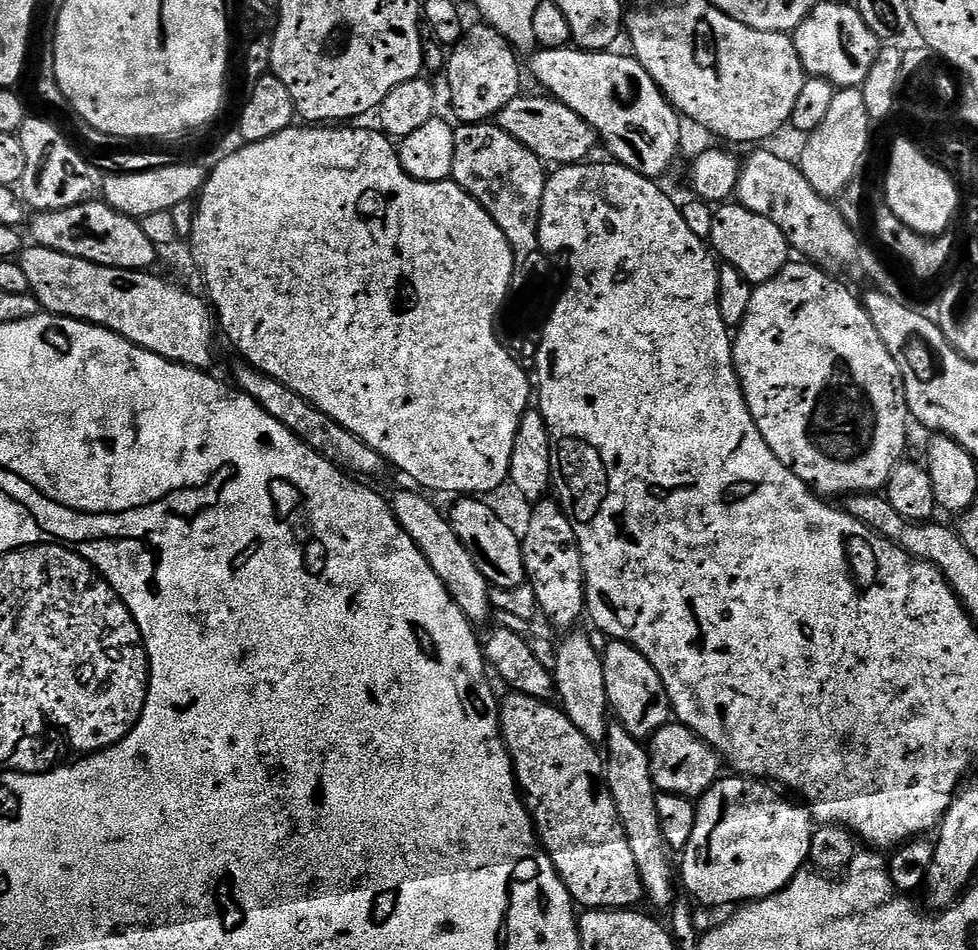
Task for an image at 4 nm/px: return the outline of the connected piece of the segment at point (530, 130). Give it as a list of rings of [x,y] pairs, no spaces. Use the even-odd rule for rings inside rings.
[[[521,94],[510,101],[498,117],[500,128],[549,165],[563,166],[587,161],[591,157],[588,155],[591,154],[592,147],[598,144],[596,131],[578,113],[570,110],[570,106],[551,95],[540,95],[544,96]]]

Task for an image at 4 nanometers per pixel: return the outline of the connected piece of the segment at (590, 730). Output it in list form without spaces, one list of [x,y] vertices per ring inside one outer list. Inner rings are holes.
[[[580,630],[573,631],[564,641],[559,641],[556,650],[556,696],[565,714],[586,734],[593,744],[600,746],[608,739],[610,723],[610,705],[606,694],[606,670],[601,649],[592,645],[588,636],[583,636]],[[561,700],[561,701],[560,701]],[[609,716],[609,717],[608,717]]]

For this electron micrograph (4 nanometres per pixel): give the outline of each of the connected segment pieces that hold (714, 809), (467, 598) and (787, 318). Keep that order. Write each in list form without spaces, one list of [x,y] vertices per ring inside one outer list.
[[[728,774],[721,778],[710,791],[699,797],[698,803],[696,804],[696,822],[693,836],[689,841],[686,855],[684,856],[688,856],[684,860],[684,884],[688,887],[689,894],[687,893],[687,895],[691,897],[693,901],[699,902],[698,900],[701,900],[704,904],[732,904],[731,906],[740,906],[745,902],[764,900],[768,896],[774,896],[777,892],[781,892],[798,873],[805,871],[806,865],[809,863],[812,855],[814,821],[811,812],[808,811],[803,803],[795,804],[794,801],[787,800],[783,794],[785,795],[779,787],[773,786],[771,783],[759,778],[749,778],[739,774]]]
[[[412,491],[416,492],[396,492],[390,496],[392,512],[396,516],[396,521],[406,535],[416,543],[418,550],[422,550],[426,562],[430,562],[434,574],[438,574],[438,578],[444,583],[456,605],[467,614],[473,625],[481,626],[480,624],[487,622],[488,615],[493,615],[494,612],[491,602],[492,588],[488,579],[484,577],[482,570],[478,570],[478,562],[474,562],[470,550],[466,550],[466,546],[462,546],[458,534],[454,534],[451,519],[445,513],[443,516],[427,500],[429,497],[423,491]]]
[[[789,262],[777,276],[770,278],[770,282],[753,287],[748,313],[735,333],[732,357],[740,379],[739,383],[748,402],[748,409],[758,430],[762,430],[762,438],[766,438],[770,450],[774,450],[774,454],[795,476],[807,482],[809,488],[828,498],[833,498],[832,496],[847,498],[857,492],[880,492],[887,489],[892,471],[905,459],[904,451],[908,448],[910,413],[900,367],[898,362],[894,362],[890,350],[886,350],[878,330],[874,330],[874,322],[858,296],[856,300],[855,294],[846,285],[839,284],[835,280],[837,277],[829,274],[825,269],[811,262],[800,263],[804,264]]]

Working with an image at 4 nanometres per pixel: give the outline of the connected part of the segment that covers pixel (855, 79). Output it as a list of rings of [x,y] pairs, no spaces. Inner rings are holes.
[[[817,3],[816,9],[796,27],[794,33],[798,58],[802,62],[805,73],[817,80],[828,80],[836,85],[837,89],[860,88],[863,85],[866,74],[870,74],[870,68],[878,58],[882,41],[870,30],[870,26],[862,18],[859,7],[848,4],[824,4]]]

